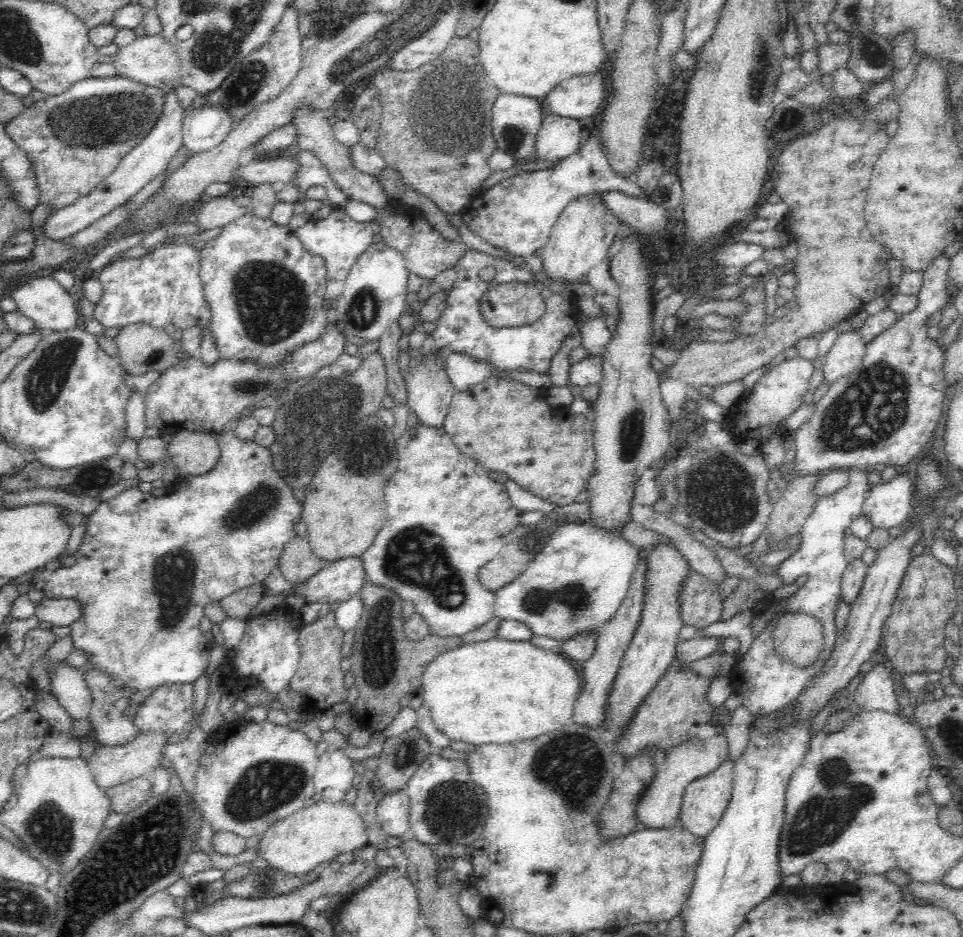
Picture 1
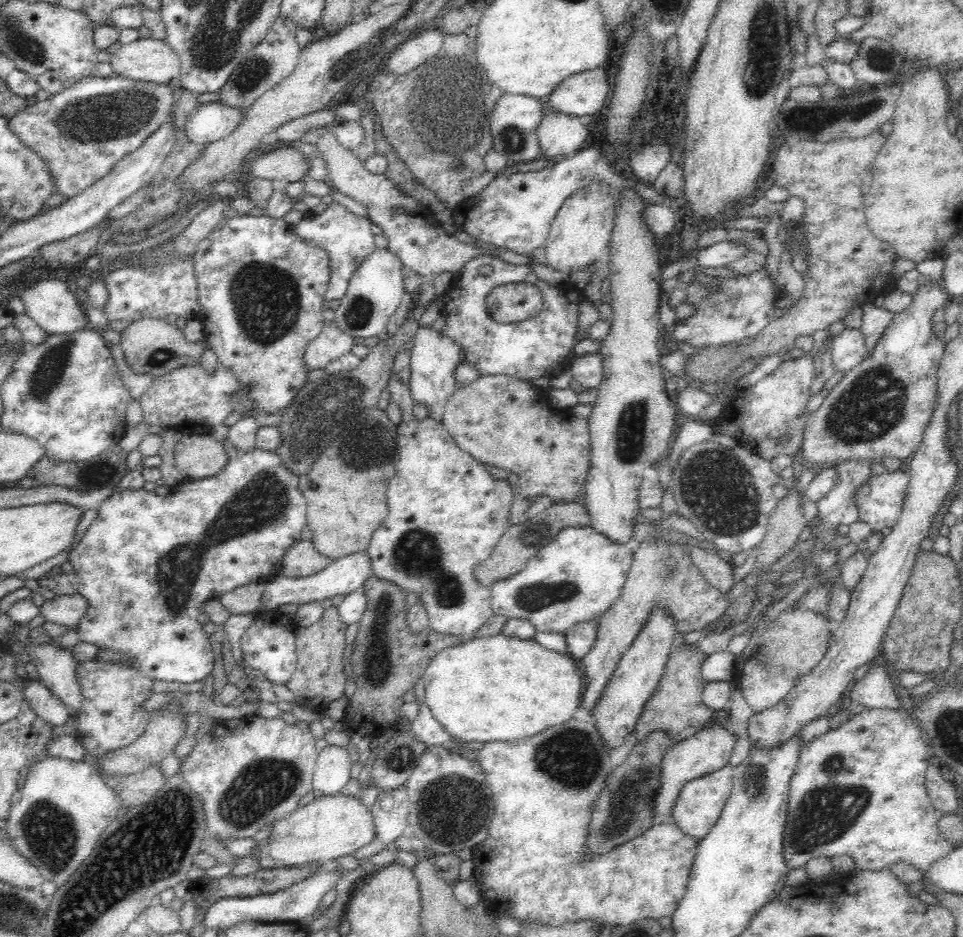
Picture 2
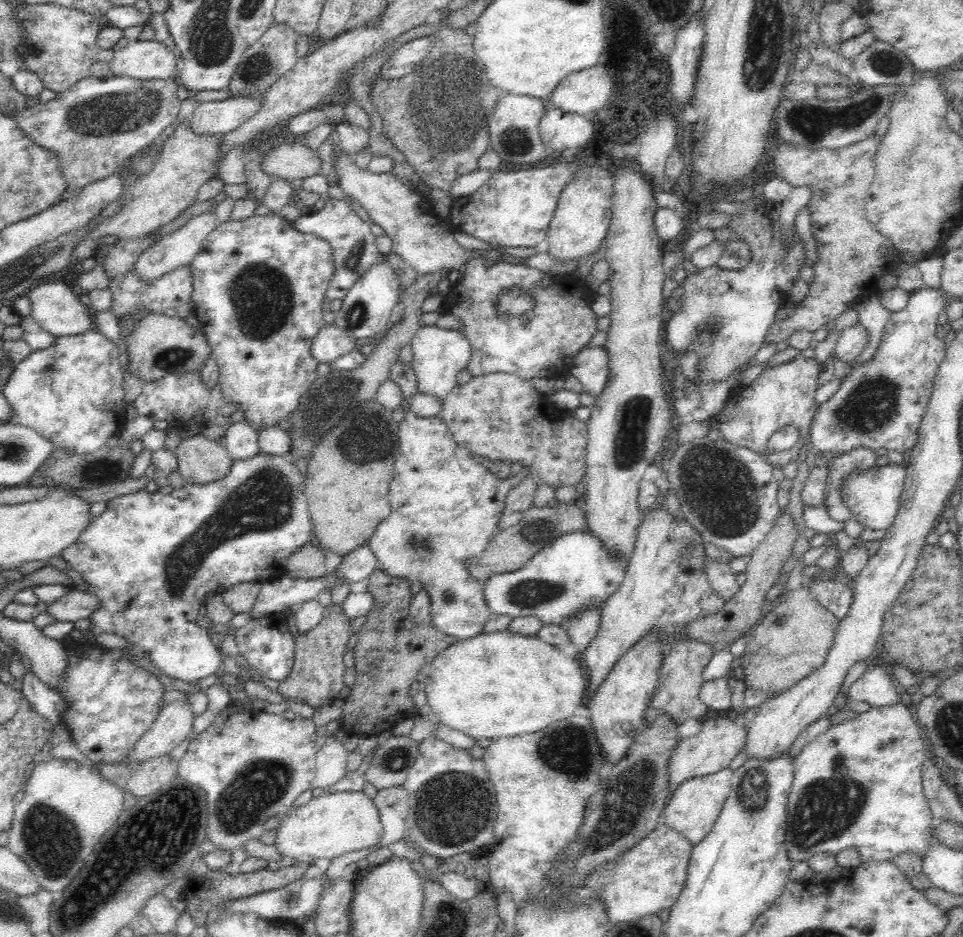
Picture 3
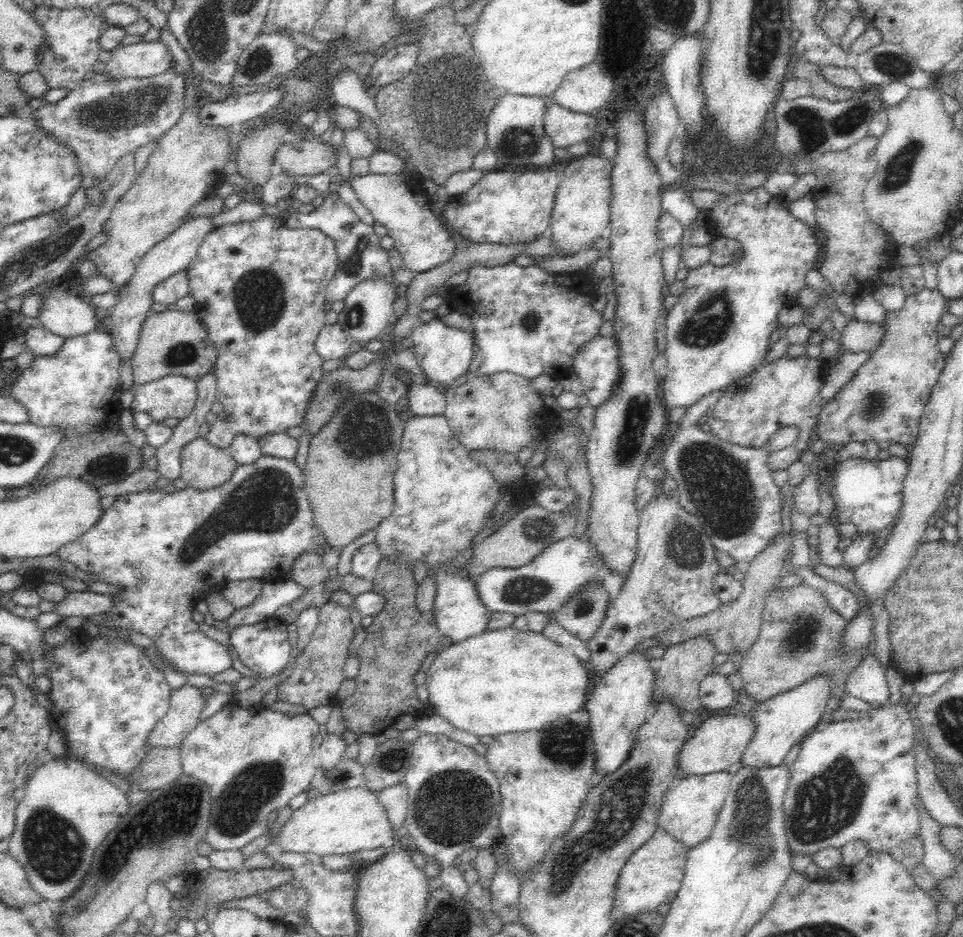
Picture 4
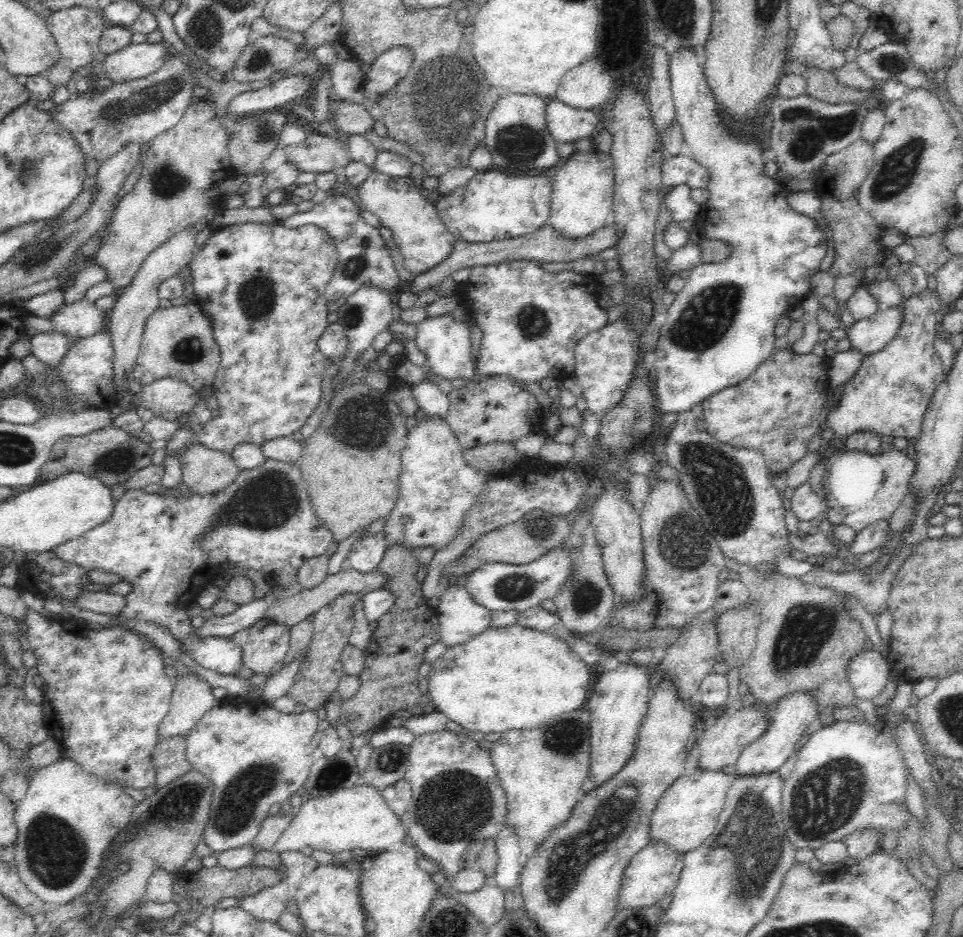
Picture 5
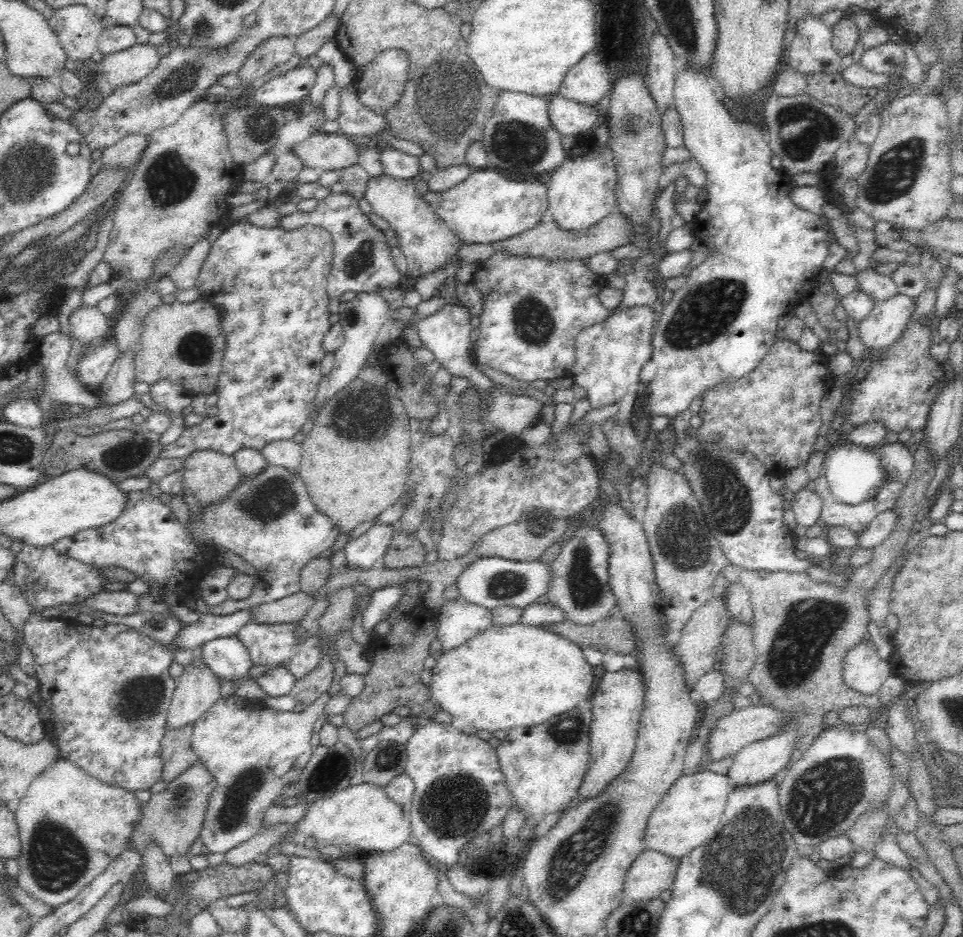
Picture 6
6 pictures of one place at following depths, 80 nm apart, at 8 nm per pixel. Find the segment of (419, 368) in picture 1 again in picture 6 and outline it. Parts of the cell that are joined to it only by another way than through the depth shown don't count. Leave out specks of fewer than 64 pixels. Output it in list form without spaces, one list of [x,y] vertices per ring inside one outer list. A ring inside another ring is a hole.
[[[448,303],[435,314],[416,320],[414,325],[421,342],[421,348],[428,348],[434,355],[434,360],[440,364],[442,370],[446,370],[452,377],[467,378],[482,395],[488,395],[494,390],[494,383],[484,373],[474,366],[470,352],[470,331],[473,329],[470,323],[472,315],[462,304]]]

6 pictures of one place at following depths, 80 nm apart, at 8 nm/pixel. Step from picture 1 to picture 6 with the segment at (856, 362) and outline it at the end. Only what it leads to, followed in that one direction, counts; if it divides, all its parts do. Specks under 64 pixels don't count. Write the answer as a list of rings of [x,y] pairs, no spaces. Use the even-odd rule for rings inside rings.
[[[898,293],[895,297],[875,305],[871,313],[860,320],[858,337],[868,352],[880,351],[898,340],[914,312],[912,297]]]

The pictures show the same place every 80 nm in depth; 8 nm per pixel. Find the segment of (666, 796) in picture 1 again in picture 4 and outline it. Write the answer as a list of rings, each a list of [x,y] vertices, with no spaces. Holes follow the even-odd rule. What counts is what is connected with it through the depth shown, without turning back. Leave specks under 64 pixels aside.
[[[738,714],[728,716],[712,716],[704,720],[693,734],[687,737],[686,742],[680,746],[678,754],[676,754],[676,765],[678,765],[678,778],[684,778],[690,775],[703,775],[727,770],[727,768],[738,760],[741,760],[745,751],[745,746],[749,740],[752,740],[754,734],[754,721],[745,715],[739,717]]]

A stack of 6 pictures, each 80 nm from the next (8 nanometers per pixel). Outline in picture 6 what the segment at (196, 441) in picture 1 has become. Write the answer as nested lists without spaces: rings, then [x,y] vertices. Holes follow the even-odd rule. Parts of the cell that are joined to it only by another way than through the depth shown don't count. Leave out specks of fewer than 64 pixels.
[[[196,450],[188,455],[182,468],[183,487],[194,494],[201,506],[226,498],[243,478],[232,455],[212,450]]]

